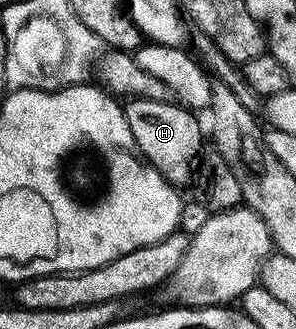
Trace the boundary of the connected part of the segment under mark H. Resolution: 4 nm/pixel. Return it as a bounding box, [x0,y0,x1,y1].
[125,99,205,189]

